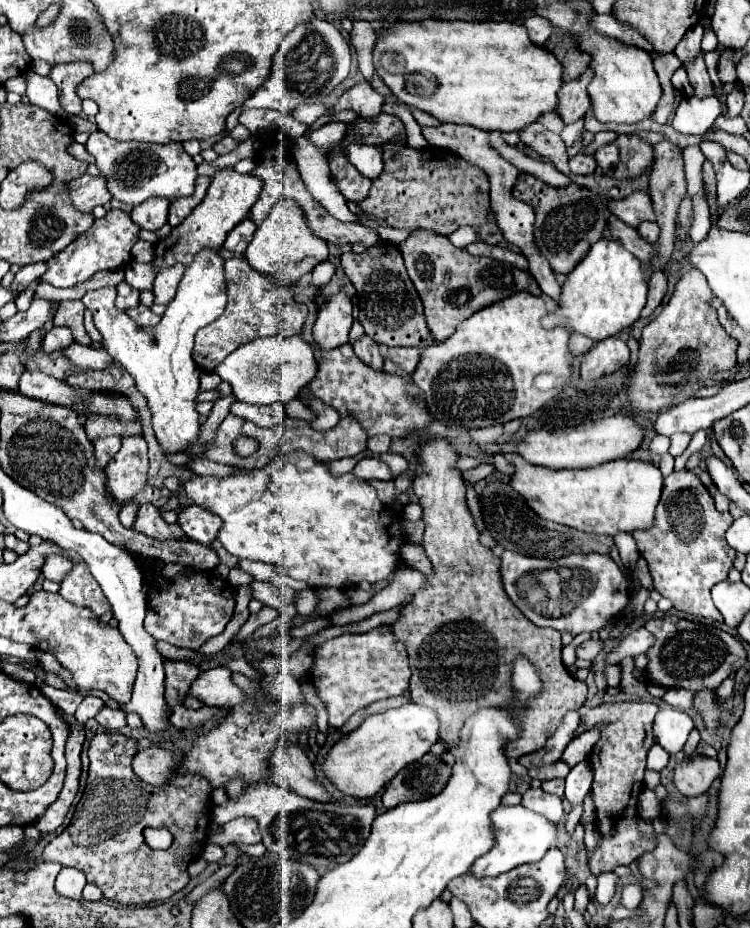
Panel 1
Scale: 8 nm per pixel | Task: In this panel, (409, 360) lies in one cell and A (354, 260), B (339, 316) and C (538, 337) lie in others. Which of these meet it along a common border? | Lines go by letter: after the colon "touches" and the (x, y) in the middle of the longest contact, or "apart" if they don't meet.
A: touches (403, 346)
B: apart
C: touches (417, 362)

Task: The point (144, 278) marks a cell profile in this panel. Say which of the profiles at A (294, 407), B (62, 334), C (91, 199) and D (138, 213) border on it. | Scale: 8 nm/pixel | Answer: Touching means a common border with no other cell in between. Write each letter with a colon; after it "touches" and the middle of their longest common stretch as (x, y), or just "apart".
A: apart
B: apart
C: apart
D: apart

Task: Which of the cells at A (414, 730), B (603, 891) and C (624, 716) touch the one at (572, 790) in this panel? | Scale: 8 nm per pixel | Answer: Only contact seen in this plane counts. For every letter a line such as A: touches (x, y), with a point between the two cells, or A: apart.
A: apart
B: apart
C: touches (592, 776)

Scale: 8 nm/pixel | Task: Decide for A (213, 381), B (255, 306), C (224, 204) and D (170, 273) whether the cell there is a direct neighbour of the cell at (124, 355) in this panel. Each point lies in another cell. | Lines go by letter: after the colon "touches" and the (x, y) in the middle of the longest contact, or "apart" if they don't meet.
A: touches (199, 381)
B: touches (212, 321)
C: touches (199, 252)
D: touches (177, 286)

